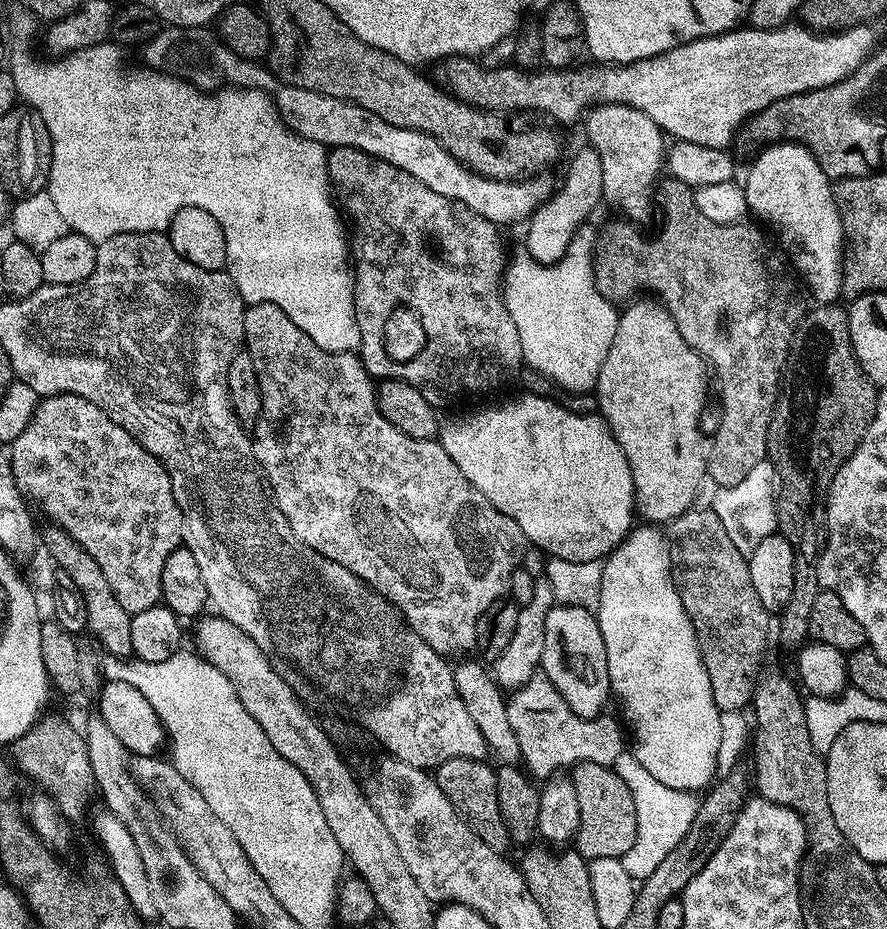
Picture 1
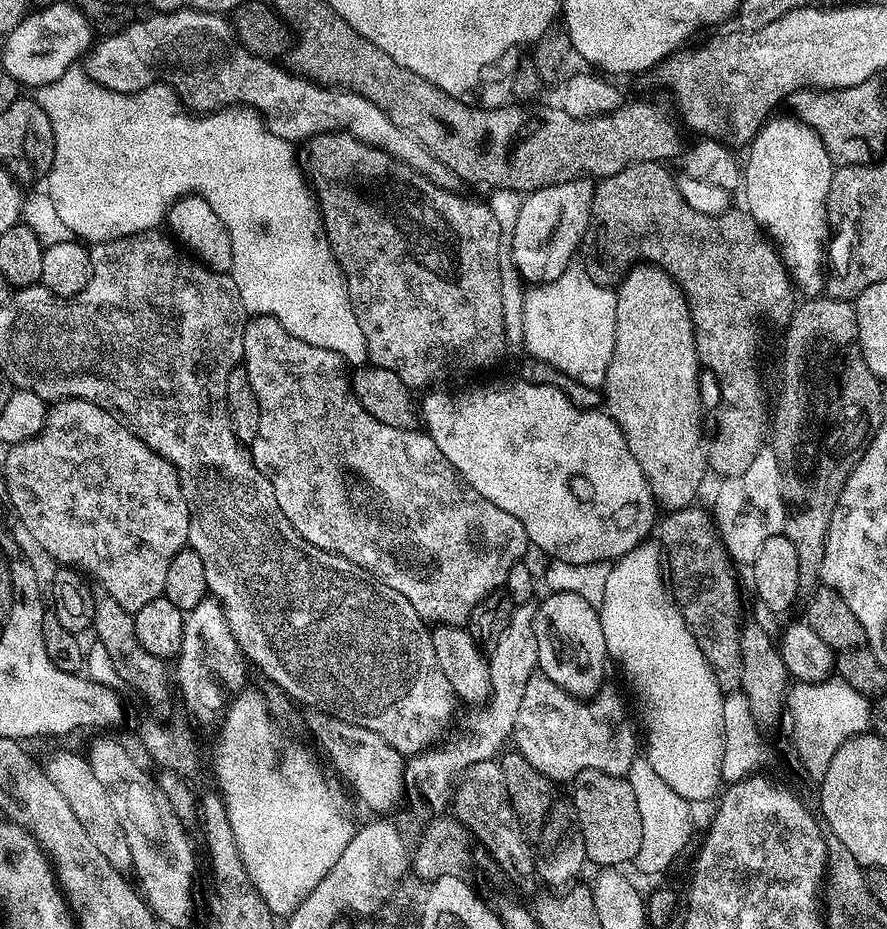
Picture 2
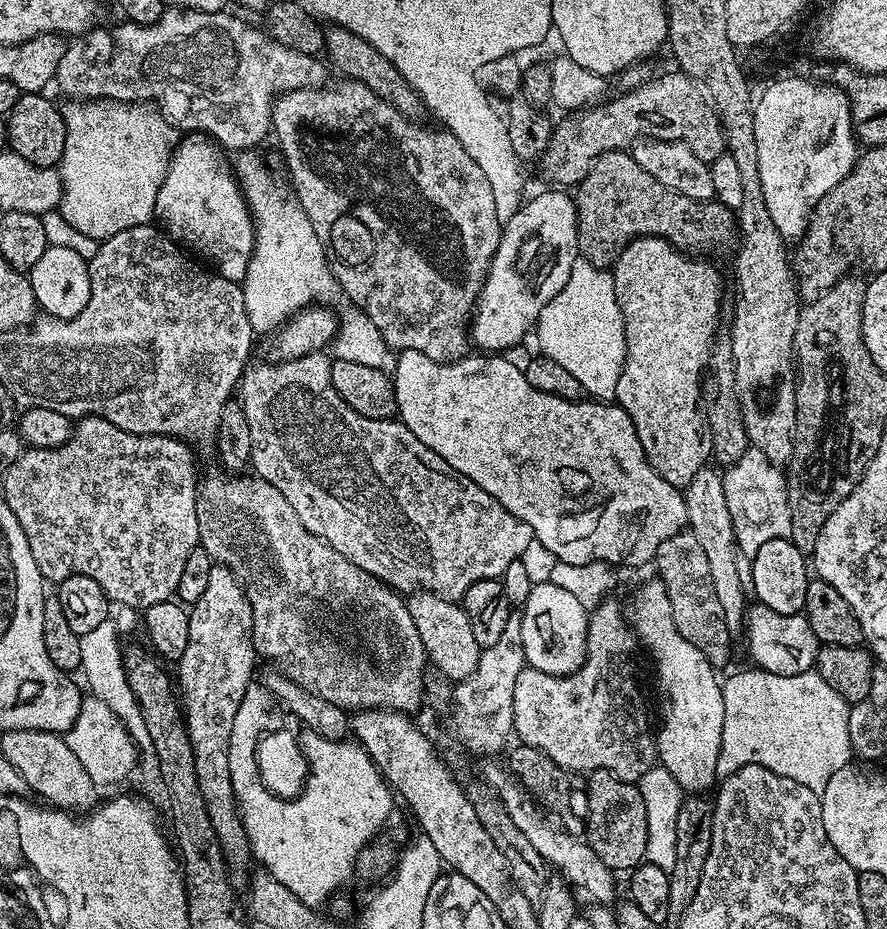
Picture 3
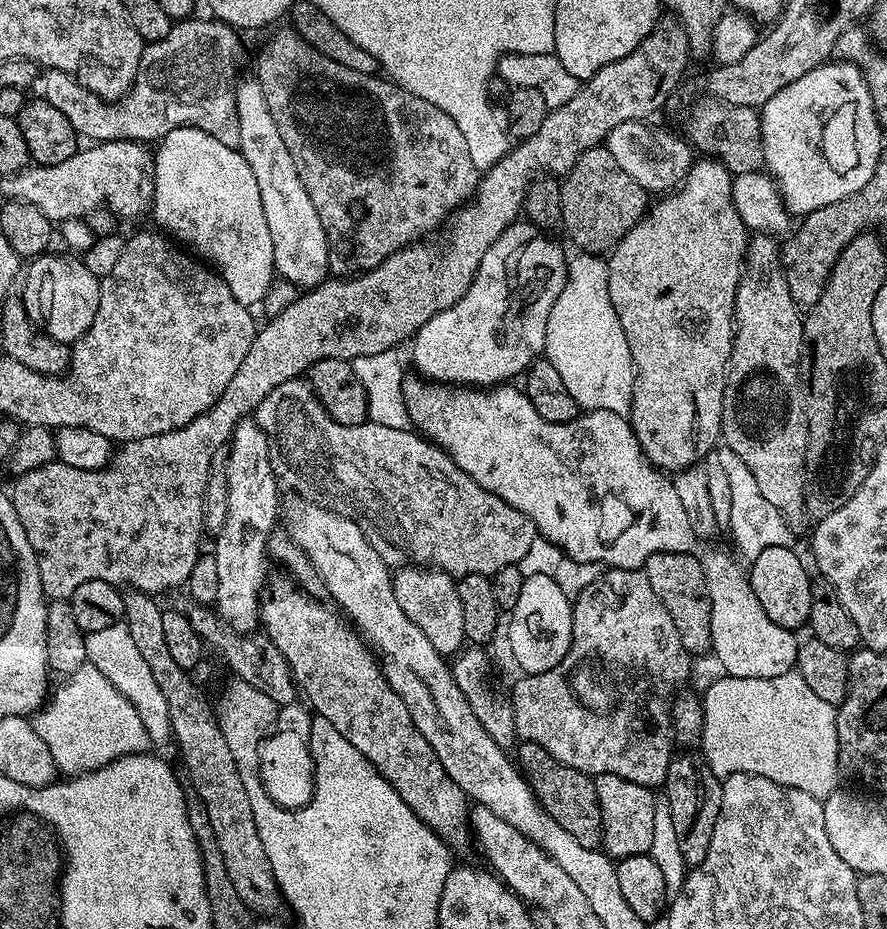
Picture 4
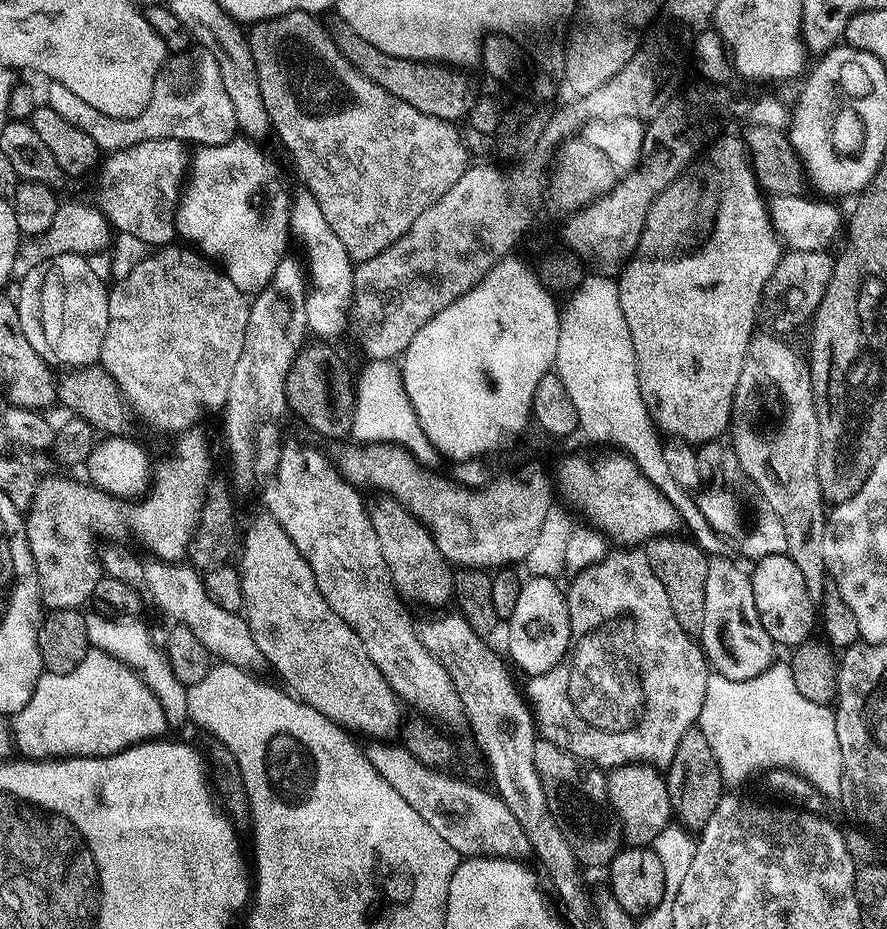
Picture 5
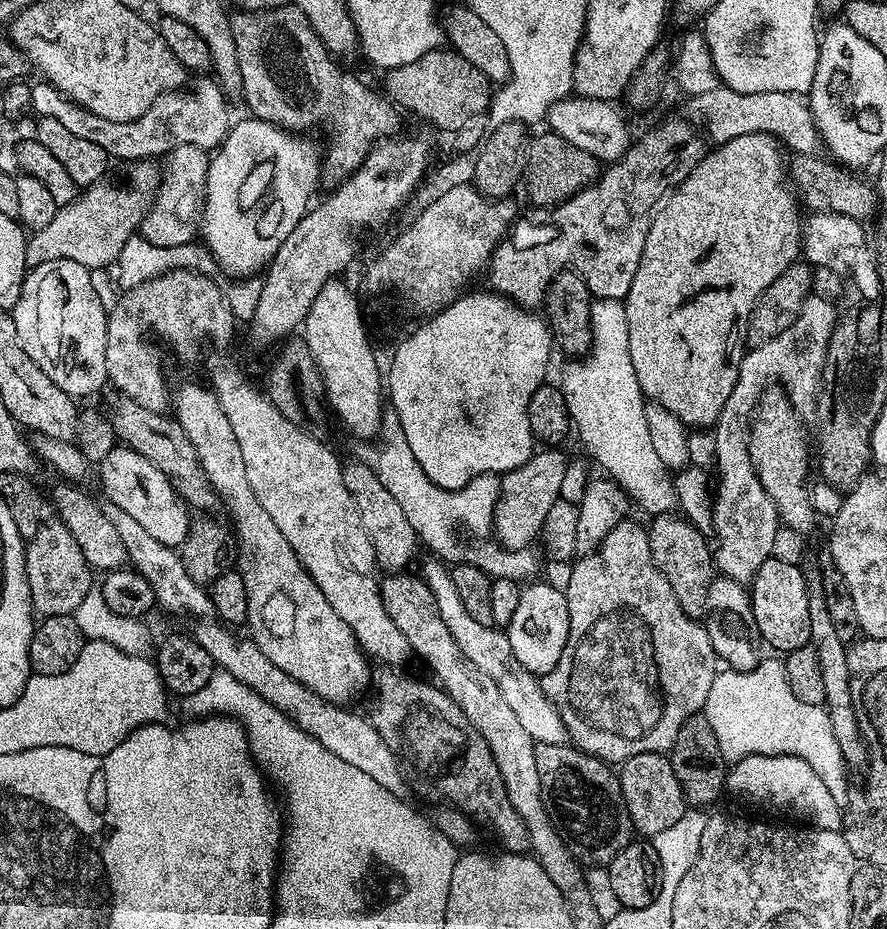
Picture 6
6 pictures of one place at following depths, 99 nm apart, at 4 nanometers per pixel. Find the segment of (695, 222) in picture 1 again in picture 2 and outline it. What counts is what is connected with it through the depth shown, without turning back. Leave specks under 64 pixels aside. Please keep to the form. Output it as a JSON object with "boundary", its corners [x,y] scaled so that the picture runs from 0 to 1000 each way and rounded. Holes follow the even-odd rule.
{"boundary":[[[734,172],[733,174],[711,177],[701,183],[697,183],[697,187],[680,191],[667,203],[665,239],[663,240],[663,247],[661,248],[652,271],[655,277],[658,274],[658,281],[656,281],[658,292],[665,295],[665,299],[670,299],[670,304],[682,308],[698,307],[699,302],[703,300],[703,294],[718,282],[743,284],[746,291],[751,291],[762,300],[762,306],[770,311],[771,319],[776,322],[776,332],[780,335],[785,380],[789,383],[789,391],[797,399],[799,396],[807,404],[807,413],[812,417],[812,440],[807,443],[807,466],[804,469],[802,466],[800,473],[796,478],[798,502],[804,509],[808,508],[808,513],[831,512],[832,510],[837,510],[837,506],[844,504],[846,497],[850,497],[850,492],[855,490],[855,484],[862,482],[864,466],[868,461],[868,450],[865,445],[861,446],[861,435],[857,432],[857,418],[852,411],[852,388],[850,385],[850,377],[852,375],[852,343],[856,340],[887,341],[895,332],[895,322],[893,323],[895,307],[888,299],[887,288],[879,281],[878,270],[873,266],[870,259],[866,257],[857,240],[843,227],[834,225],[833,228],[830,222],[822,223],[821,227],[814,230],[790,230],[788,226],[781,226],[773,219],[773,213],[769,213],[769,209],[764,209],[764,205],[762,203],[762,189],[759,186],[753,186],[749,181],[752,180],[747,175]]]}

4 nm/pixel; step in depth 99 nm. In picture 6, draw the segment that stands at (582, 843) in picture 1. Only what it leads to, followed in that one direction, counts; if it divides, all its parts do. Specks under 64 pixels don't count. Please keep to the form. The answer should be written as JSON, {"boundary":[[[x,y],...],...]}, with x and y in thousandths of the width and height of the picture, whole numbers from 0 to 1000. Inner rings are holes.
{"boundary":[[[746,809],[715,812],[715,816],[698,823],[699,849],[706,863],[706,872],[713,882],[714,892],[723,901],[734,902],[746,898],[746,893],[760,889],[773,872],[773,862],[764,837],[760,833],[756,817]]]}

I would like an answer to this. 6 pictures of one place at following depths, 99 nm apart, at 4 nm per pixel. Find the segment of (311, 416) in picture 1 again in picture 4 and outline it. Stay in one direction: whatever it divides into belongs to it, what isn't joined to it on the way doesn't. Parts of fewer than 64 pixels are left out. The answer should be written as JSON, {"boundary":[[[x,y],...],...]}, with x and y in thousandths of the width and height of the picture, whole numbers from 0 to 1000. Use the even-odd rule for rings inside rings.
{"boundary":[[[346,408],[324,409],[318,411],[318,416],[306,418],[287,440],[286,451],[302,473],[308,510],[313,515],[315,524],[320,527],[326,525],[327,529],[335,530],[338,533],[335,535],[339,539],[356,543],[360,547],[366,547],[372,551],[380,551],[383,555],[395,558],[405,566],[408,575],[413,575],[413,583],[417,583],[417,588],[422,588],[422,592],[426,592],[431,605],[437,608],[439,612],[448,614],[457,608],[475,608],[497,611],[511,622],[517,622],[525,618],[543,618],[554,621],[555,617],[566,614],[566,609],[585,607],[586,602],[593,597],[598,583],[602,583],[602,579],[607,576],[602,562],[598,562],[598,558],[593,558],[593,553],[589,553],[589,549],[579,549],[579,545],[566,540],[566,536],[561,536],[561,532],[552,532],[552,527],[539,523],[539,519],[534,519],[534,515],[530,515],[510,496],[502,483],[488,478],[477,468],[460,461],[426,459],[418,454],[411,454],[404,459],[386,459],[386,454],[372,450],[372,446],[363,437],[363,433],[357,428],[356,422]]]}

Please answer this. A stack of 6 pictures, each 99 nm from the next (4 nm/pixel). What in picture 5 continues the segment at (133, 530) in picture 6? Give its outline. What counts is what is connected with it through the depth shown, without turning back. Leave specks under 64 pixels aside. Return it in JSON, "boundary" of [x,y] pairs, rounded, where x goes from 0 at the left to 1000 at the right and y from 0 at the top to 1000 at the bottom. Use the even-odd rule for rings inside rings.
{"boundary":[[[172,602],[162,607],[162,625],[167,632],[166,640],[200,672],[207,672],[223,686],[223,691],[232,695],[232,700],[245,712],[263,715],[276,721],[298,719],[300,712],[295,700],[291,700],[291,691],[286,691],[286,682],[282,682],[280,668],[271,659],[260,659],[246,648],[241,648],[232,639],[229,619],[221,611],[207,605],[191,605]]]}

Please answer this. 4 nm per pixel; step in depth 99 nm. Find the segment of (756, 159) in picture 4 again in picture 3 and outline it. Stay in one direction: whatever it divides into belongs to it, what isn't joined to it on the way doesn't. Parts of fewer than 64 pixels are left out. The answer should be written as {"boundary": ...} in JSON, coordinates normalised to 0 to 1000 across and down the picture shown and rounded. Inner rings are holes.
{"boundary":[[[756,76],[751,79],[750,82],[742,83],[741,86],[738,84],[732,85],[723,90],[722,94],[705,98],[702,100],[705,103],[697,104],[685,114],[681,112],[655,123],[641,124],[645,126],[641,129],[634,130],[631,138],[629,133],[629,145],[626,147],[619,167],[613,172],[619,192],[627,197],[623,199],[636,205],[653,200],[661,192],[663,184],[672,178],[678,168],[681,168],[684,164],[711,160],[718,151],[727,149],[776,155],[778,161],[782,161],[782,166],[787,166],[787,170],[791,170],[791,174],[796,174],[800,179],[812,168],[817,167],[816,141],[812,135],[812,125],[807,122],[807,115],[800,105],[800,101],[772,78]]]}

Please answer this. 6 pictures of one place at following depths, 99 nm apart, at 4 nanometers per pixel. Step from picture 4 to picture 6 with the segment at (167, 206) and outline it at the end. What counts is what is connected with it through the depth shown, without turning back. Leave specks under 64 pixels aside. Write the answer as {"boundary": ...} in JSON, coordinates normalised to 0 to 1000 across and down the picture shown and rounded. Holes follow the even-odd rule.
{"boundary":[[[278,127],[260,135],[253,154],[242,160],[234,173],[234,191],[230,201],[228,216],[228,236],[223,242],[228,263],[238,271],[247,292],[257,297],[275,297],[284,299],[313,273],[313,265],[327,256],[327,248],[336,243],[336,239],[349,227],[347,214],[356,202],[356,194],[362,193],[363,177],[347,155],[337,155],[333,145],[319,138],[303,136],[299,129]]]}

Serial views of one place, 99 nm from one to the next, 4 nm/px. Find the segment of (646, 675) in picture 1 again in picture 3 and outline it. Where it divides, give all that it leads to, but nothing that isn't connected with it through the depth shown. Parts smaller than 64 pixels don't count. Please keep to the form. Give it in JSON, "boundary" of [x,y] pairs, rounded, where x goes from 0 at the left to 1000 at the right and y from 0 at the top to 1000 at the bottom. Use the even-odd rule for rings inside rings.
{"boundary":[[[734,622],[717,637],[713,646],[713,659],[710,654],[710,671],[714,680],[728,696],[735,701],[735,710],[740,714],[740,728],[744,731],[744,753],[749,757],[749,763],[744,766],[744,789],[738,789],[740,808],[743,821],[767,843],[767,847],[776,855],[794,855],[798,847],[808,843],[807,826],[809,825],[809,812],[814,803],[814,773],[816,772],[816,746],[813,733],[807,733],[808,720],[796,713],[796,704],[787,700],[787,695],[773,691],[769,682],[760,674],[760,665],[755,657],[755,644],[751,639],[751,631],[742,622]]]}

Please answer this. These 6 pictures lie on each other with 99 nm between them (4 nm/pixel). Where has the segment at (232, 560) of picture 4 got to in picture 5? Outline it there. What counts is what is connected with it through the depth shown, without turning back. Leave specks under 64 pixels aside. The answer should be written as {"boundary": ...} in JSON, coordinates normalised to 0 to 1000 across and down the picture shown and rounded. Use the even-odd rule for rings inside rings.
{"boundary":[[[321,278],[313,282],[313,286],[309,291],[309,299],[304,299],[304,304],[299,308],[297,312],[287,315],[286,322],[283,324],[280,334],[280,346],[277,347],[277,368],[273,368],[273,381],[268,384],[268,391],[264,393],[264,404],[259,406],[258,423],[253,434],[249,447],[253,452],[253,467],[255,469],[255,480],[259,487],[259,493],[262,495],[262,519],[267,529],[280,527],[284,521],[298,511],[301,506],[309,508],[315,503],[316,493],[318,490],[318,481],[316,482],[316,461],[313,459],[318,447],[325,443],[325,429],[322,428],[321,416],[322,407],[325,406],[325,399],[329,393],[329,388],[338,379],[339,375],[344,374],[345,365],[343,361],[348,361],[349,354],[347,352],[347,343],[345,342],[345,329],[343,328],[343,320],[345,318],[345,299],[340,294],[340,288],[337,283],[333,284],[328,278]]]}

